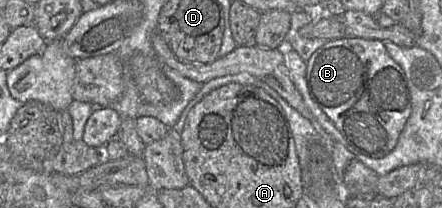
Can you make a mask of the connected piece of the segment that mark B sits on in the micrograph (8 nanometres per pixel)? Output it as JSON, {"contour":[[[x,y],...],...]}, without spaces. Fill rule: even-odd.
{"contour":[[[343,37],[326,41],[318,48],[306,62],[306,85],[310,99],[328,116],[340,132],[343,143],[354,154],[362,154],[371,158],[387,155],[397,144],[399,136],[411,114],[411,100],[407,77],[402,68],[389,56],[383,42],[377,39],[363,39],[357,37]]]}

